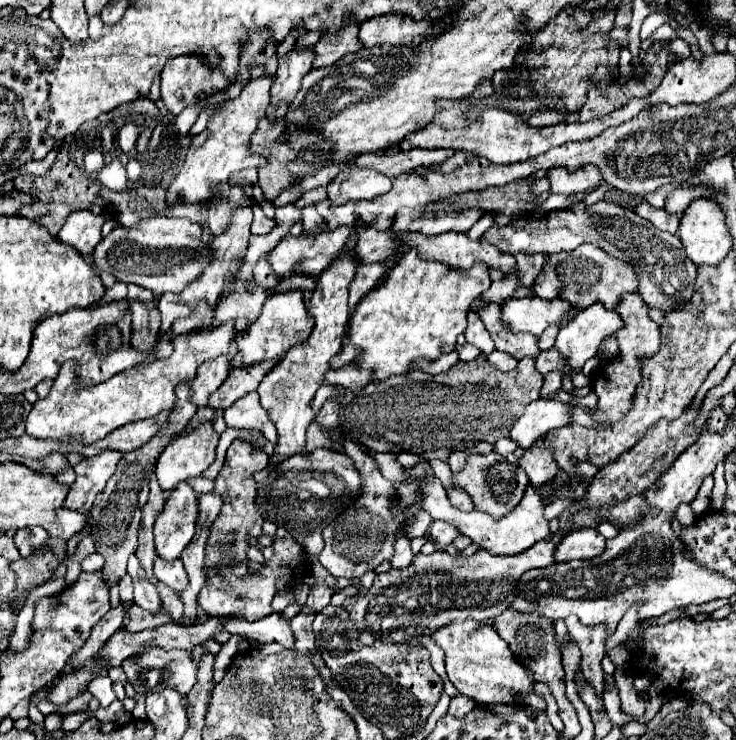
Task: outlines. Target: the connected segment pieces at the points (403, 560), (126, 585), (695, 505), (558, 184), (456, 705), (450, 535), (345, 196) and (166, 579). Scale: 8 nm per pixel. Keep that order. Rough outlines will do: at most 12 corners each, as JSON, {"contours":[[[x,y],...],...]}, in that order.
{"contours":[[[409,538],[395,542],[391,568],[405,568],[413,560]],[[129,574],[121,578],[121,604],[125,620],[121,630],[129,624],[129,608],[133,606],[133,580]],[[713,476],[703,480],[690,504],[695,515],[709,509]],[[593,164],[575,170],[551,168],[555,194],[583,192],[603,182]],[[467,696],[451,698],[447,714],[465,718],[475,708],[475,700]],[[447,522],[429,526],[429,540],[445,550],[457,536]],[[353,162],[327,186],[327,202],[373,200],[391,178]],[[155,556],[153,574],[159,582],[181,592],[185,588],[183,562]]]}

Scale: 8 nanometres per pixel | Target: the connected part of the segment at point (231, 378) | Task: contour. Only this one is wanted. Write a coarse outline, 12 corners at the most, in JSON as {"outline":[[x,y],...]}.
{"outline":[[273,364],[249,372],[231,368],[227,380],[209,396],[207,408],[225,410],[257,390]]}

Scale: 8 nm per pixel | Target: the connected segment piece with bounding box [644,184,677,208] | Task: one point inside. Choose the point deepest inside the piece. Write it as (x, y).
(657, 199)

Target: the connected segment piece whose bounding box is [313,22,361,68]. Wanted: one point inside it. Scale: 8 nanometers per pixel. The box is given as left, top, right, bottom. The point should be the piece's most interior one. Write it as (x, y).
(331, 47)

